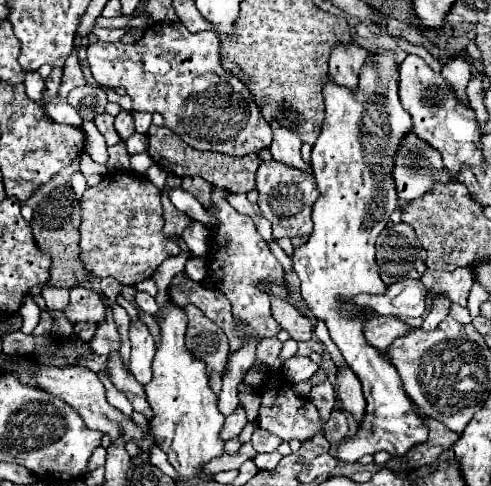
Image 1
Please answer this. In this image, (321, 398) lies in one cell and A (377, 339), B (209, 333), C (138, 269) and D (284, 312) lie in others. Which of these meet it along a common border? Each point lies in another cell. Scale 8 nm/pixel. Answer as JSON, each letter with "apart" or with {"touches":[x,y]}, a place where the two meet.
{"A":"apart","B":"apart","C":"apart","D":"apart"}

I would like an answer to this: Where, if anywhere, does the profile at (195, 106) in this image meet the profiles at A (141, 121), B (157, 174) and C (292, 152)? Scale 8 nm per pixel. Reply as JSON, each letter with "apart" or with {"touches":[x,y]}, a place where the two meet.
{"A":{"touches":[143,111]},"B":"apart","C":{"touches":[272,134]}}

